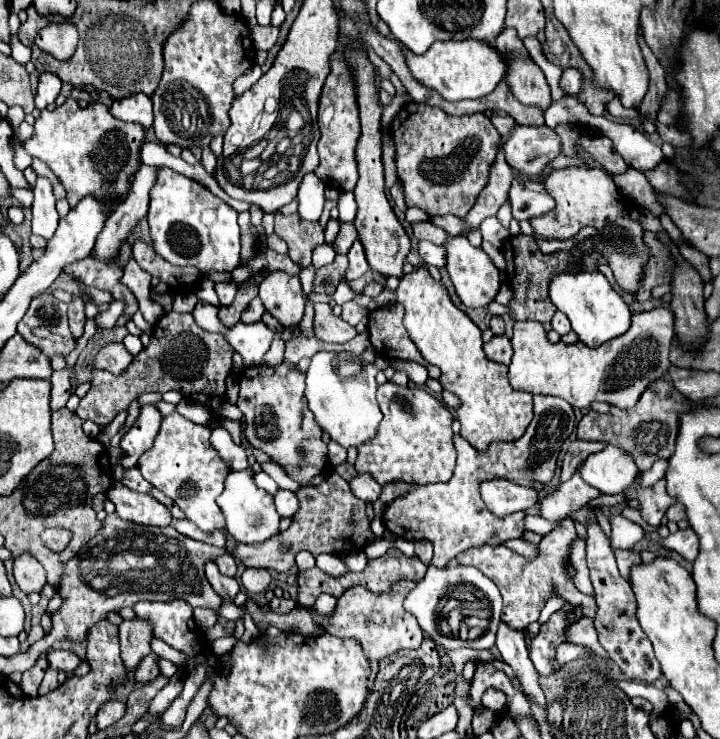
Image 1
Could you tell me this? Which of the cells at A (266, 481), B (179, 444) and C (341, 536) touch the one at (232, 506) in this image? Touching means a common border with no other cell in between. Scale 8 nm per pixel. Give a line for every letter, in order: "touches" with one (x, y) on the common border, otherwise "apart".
A: touches (261, 487)
B: touches (218, 496)
C: touches (259, 542)

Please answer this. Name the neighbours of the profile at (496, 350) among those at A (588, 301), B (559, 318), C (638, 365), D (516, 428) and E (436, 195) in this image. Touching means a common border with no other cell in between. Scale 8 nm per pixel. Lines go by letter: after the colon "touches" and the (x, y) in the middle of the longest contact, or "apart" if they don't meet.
A: apart
B: apart
C: touches (512, 351)
D: touches (490, 358)
E: apart

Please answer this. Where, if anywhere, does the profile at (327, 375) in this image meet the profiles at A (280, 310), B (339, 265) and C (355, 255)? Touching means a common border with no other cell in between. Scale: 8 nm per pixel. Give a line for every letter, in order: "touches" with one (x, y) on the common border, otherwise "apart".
A: apart
B: apart
C: apart

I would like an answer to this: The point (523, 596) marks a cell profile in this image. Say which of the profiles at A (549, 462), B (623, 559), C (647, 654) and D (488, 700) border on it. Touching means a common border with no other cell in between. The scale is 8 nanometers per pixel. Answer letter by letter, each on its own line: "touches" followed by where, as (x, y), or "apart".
A: touches (478, 546)
B: apart
C: touches (594, 603)
D: apart

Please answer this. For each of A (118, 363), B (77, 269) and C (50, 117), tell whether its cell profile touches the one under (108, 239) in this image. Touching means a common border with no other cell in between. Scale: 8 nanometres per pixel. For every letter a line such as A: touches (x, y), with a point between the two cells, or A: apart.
A: apart
B: touches (113, 257)
C: touches (130, 183)

